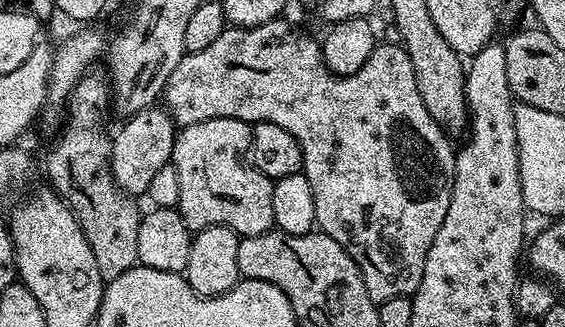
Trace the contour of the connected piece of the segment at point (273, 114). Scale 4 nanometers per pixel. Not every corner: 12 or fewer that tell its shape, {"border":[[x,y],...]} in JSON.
{"border":[[278,17],[165,86],[178,128],[299,141],[379,305],[419,289],[457,156],[404,46],[335,75]]}

